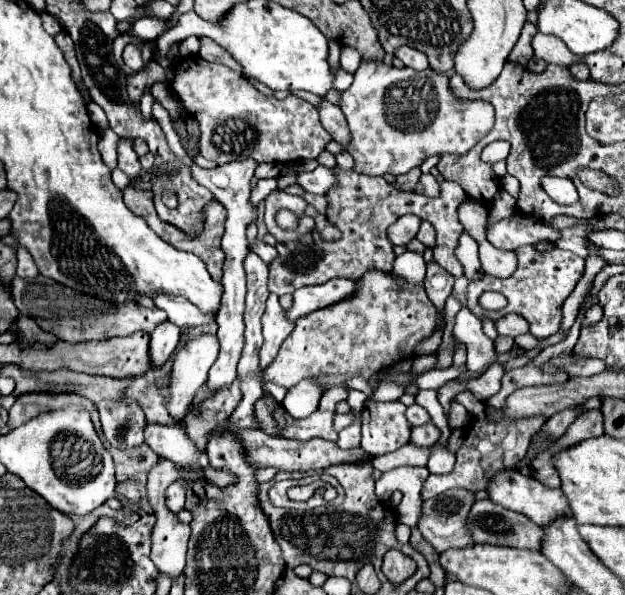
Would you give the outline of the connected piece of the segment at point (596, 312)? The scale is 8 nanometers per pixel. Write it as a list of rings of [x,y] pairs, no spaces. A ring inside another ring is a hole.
[[[592,306],[586,314],[584,314],[584,320],[582,320],[582,326],[594,326],[596,322],[600,322],[602,320],[602,317],[604,315],[603,307],[598,306]]]

